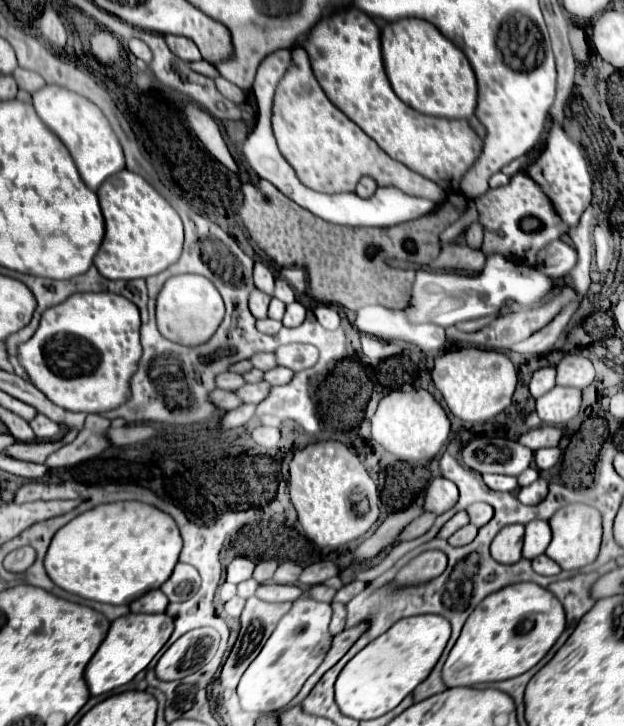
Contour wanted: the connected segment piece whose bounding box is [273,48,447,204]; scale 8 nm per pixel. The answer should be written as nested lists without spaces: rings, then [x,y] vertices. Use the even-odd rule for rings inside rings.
[[[303,48],[291,50],[291,64],[277,84],[277,110],[273,118],[273,132],[285,160],[295,168],[299,180],[317,192],[353,192],[363,176],[371,176],[377,186],[395,186],[409,196],[419,196],[439,204],[445,200],[443,188],[435,182],[415,174],[401,162],[389,158],[373,138],[369,138],[355,122],[351,122],[337,106],[329,102],[319,82],[311,72],[307,52]]]

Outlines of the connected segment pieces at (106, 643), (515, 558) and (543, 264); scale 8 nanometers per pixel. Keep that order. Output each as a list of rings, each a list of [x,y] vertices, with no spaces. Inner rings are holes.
[[[129,612],[129,614],[113,620],[105,640],[101,642],[99,650],[95,652],[95,656],[91,658],[91,662],[87,664],[87,670],[85,670],[85,680],[89,684],[91,694],[93,696],[107,694],[107,692],[127,684],[129,680],[133,680],[141,670],[147,668],[147,664],[153,660],[153,656],[165,646],[171,632],[173,632],[173,620],[171,620],[171,616],[167,616],[167,612],[163,612],[163,614]]]
[[[523,524],[505,526],[491,544],[491,556],[501,564],[515,564],[521,560],[521,546],[523,546]]]
[[[555,240],[537,252],[535,268],[547,272],[547,276],[551,276],[553,280],[559,280],[575,266],[575,262],[577,262],[577,252],[569,244]]]

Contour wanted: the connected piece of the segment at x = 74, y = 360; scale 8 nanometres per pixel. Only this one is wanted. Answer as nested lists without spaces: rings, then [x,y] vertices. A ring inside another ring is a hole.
[[[111,292],[71,294],[65,302],[49,308],[41,316],[37,332],[19,346],[19,358],[31,376],[31,382],[57,406],[71,412],[97,414],[113,410],[129,398],[129,380],[141,358],[139,344],[139,308],[127,298]]]

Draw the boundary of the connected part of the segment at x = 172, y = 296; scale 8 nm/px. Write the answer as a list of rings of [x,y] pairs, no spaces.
[[[199,274],[171,276],[157,296],[159,332],[177,344],[197,346],[197,344],[207,342],[219,328],[223,314],[225,314],[225,306],[223,306],[221,294],[217,292],[217,288],[213,286],[211,280],[207,280],[205,276],[199,276]]]

